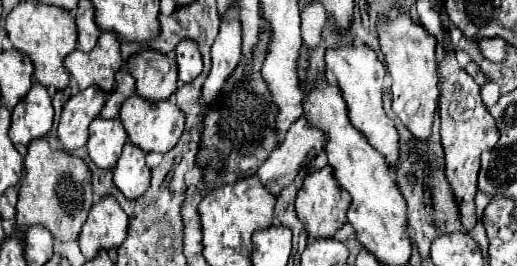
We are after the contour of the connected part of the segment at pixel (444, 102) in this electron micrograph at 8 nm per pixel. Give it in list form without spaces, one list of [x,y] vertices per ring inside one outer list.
[[[449,41],[447,57],[437,63],[441,77],[441,95],[439,95],[439,115],[441,115],[441,145],[445,153],[445,177],[453,189],[461,223],[469,231],[475,227],[475,193],[477,193],[477,173],[479,173],[479,155],[495,147],[499,131],[493,123],[493,117],[481,103],[479,85],[469,77],[455,59],[455,47]]]

